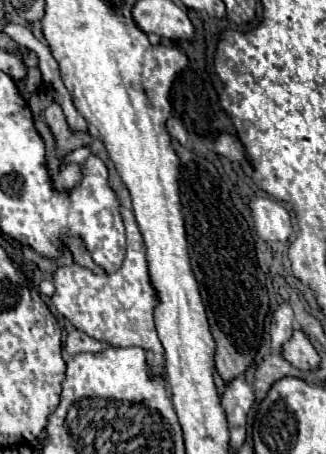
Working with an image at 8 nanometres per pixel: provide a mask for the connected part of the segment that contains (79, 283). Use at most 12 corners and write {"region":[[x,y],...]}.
{"region":[[121,198],[127,254],[115,274],[53,272],[59,314],[109,346],[151,352],[165,376],[145,242]]}

